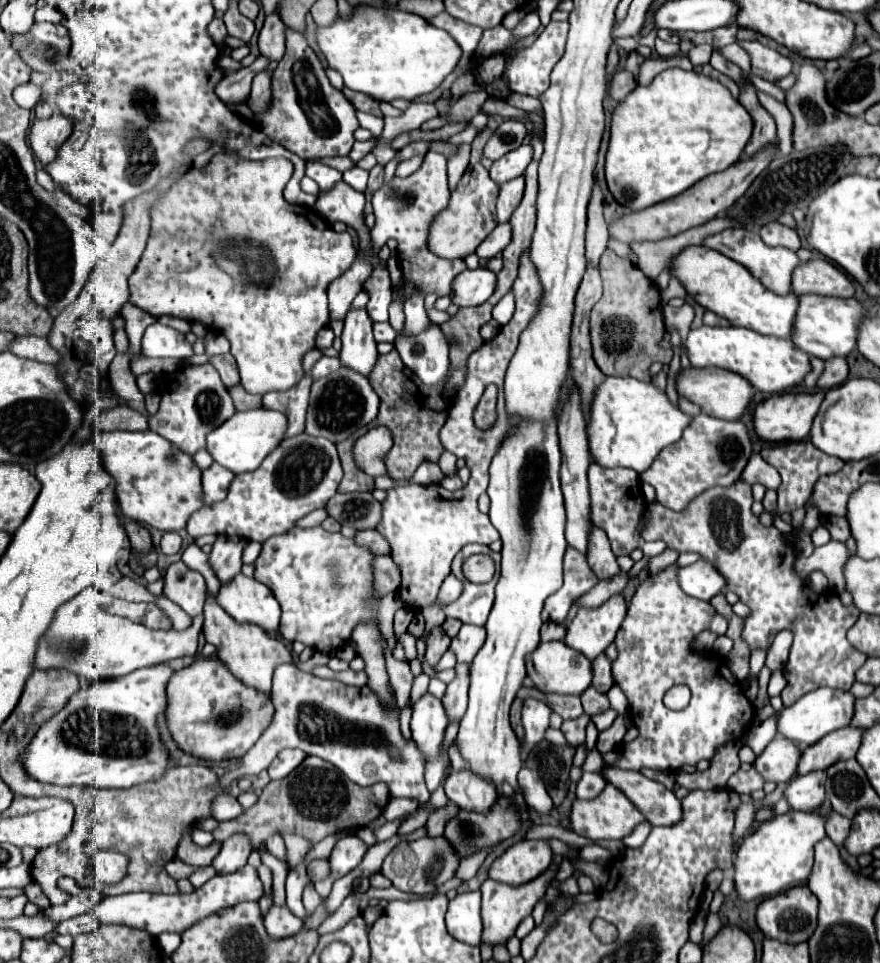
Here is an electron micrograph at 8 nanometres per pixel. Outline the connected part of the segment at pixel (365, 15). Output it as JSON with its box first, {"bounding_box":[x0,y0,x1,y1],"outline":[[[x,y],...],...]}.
{"bounding_box":[315,3,461,101],"outline":[[[365,3],[355,5],[351,17],[337,15],[337,19],[331,25],[327,27],[317,25],[315,37],[317,37],[319,49],[323,51],[327,59],[327,65],[335,69],[337,73],[341,73],[345,87],[353,91],[361,91],[379,101],[415,99],[419,95],[431,93],[455,69],[461,57],[461,49],[451,39],[451,35],[445,33],[443,29],[429,25],[423,17],[407,13],[407,11],[399,11],[399,9],[377,9]]]}

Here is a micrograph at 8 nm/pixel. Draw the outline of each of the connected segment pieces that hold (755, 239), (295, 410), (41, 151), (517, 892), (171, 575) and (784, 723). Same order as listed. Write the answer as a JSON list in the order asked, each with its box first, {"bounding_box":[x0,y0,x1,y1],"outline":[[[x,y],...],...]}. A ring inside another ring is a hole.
[{"bounding_box":[703,227,801,295],"outline":[[[737,227],[737,229],[725,229],[725,231],[717,233],[717,235],[709,235],[703,241],[703,245],[707,249],[719,251],[725,257],[729,257],[729,259],[745,265],[757,279],[761,279],[761,283],[769,291],[773,291],[777,295],[785,295],[785,293],[791,291],[791,275],[793,275],[793,269],[797,265],[801,265],[801,261],[799,261],[799,257],[797,257],[795,251],[785,249],[785,247],[767,247],[761,241],[761,237],[759,237],[757,231],[747,231],[747,229],[741,229],[741,227]]]},{"bounding_box":[263,375,313,439],"outline":[[[305,375],[293,389],[287,391],[273,391],[263,395],[263,407],[281,411],[287,415],[287,431],[283,439],[299,435],[305,429],[305,411],[309,403],[309,387],[313,379]]]},{"bounding_box":[29,113,73,165],"outline":[[[53,113],[53,117],[45,121],[33,121],[29,143],[43,165],[49,165],[49,161],[57,159],[57,149],[71,137],[71,129],[73,121],[61,113]]]},{"bounding_box":[481,865,557,947],"outline":[[[553,865],[543,875],[539,875],[535,881],[529,881],[529,885],[519,885],[519,887],[511,887],[511,885],[487,879],[481,885],[481,893],[483,893],[483,911],[481,911],[481,917],[483,917],[483,935],[481,935],[481,943],[493,945],[493,947],[507,943],[515,935],[517,925],[527,915],[531,915],[535,903],[545,895],[545,889],[547,889],[549,881],[553,879],[555,871],[557,871],[557,867]]]},{"bounding_box":[163,561,205,617],"outline":[[[183,561],[169,565],[165,573],[163,595],[175,601],[189,617],[203,613],[205,603],[205,579],[201,573],[189,569]]]},{"bounding_box":[777,687,853,747],"outline":[[[821,687],[817,691],[807,693],[805,697],[799,697],[791,707],[785,707],[777,721],[777,735],[801,743],[801,747],[809,747],[817,743],[821,737],[825,737],[831,731],[837,731],[841,727],[847,727],[853,717],[853,695],[849,691],[837,691],[829,687]]]}]

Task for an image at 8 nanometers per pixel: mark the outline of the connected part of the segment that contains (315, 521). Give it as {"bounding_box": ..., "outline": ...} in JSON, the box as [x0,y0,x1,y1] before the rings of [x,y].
{"bounding_box":[297,509,327,527],"outline":[[[317,509],[317,511],[313,511],[313,513],[309,513],[307,517],[303,517],[301,521],[297,521],[297,527],[317,527],[317,525],[321,525],[321,521],[327,517],[327,513],[325,513],[325,509]]]}

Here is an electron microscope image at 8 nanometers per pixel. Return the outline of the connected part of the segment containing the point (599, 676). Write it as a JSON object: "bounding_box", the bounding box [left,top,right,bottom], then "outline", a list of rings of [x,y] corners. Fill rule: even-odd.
{"bounding_box":[593,655,613,693],"outline":[[[599,655],[593,661],[593,687],[599,693],[607,693],[613,685],[613,673],[611,673],[611,661],[605,655]]]}

